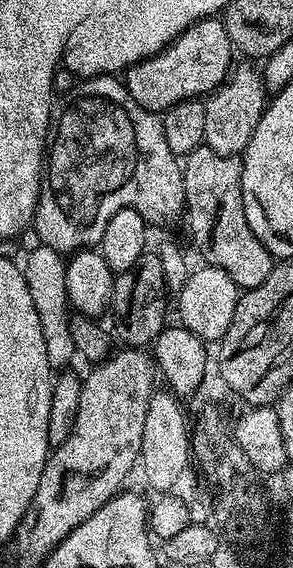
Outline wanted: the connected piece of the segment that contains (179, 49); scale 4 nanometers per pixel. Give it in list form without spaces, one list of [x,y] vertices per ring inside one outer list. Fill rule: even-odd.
[[[208,18],[194,21],[191,27],[185,28],[172,44],[162,48],[155,56],[142,60],[140,64],[134,64],[132,68],[127,69],[125,73],[127,93],[133,98],[133,102],[137,102],[137,106],[145,110],[156,114],[168,112],[170,108],[185,100],[203,98],[214,92],[227,79],[233,67],[231,52],[233,53],[233,45],[227,34],[227,25],[222,19]]]

